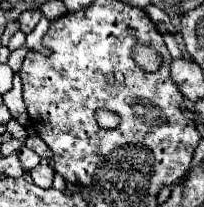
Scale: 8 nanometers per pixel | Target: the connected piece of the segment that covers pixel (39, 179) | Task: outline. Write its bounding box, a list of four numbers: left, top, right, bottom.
[31,163,55,189]

